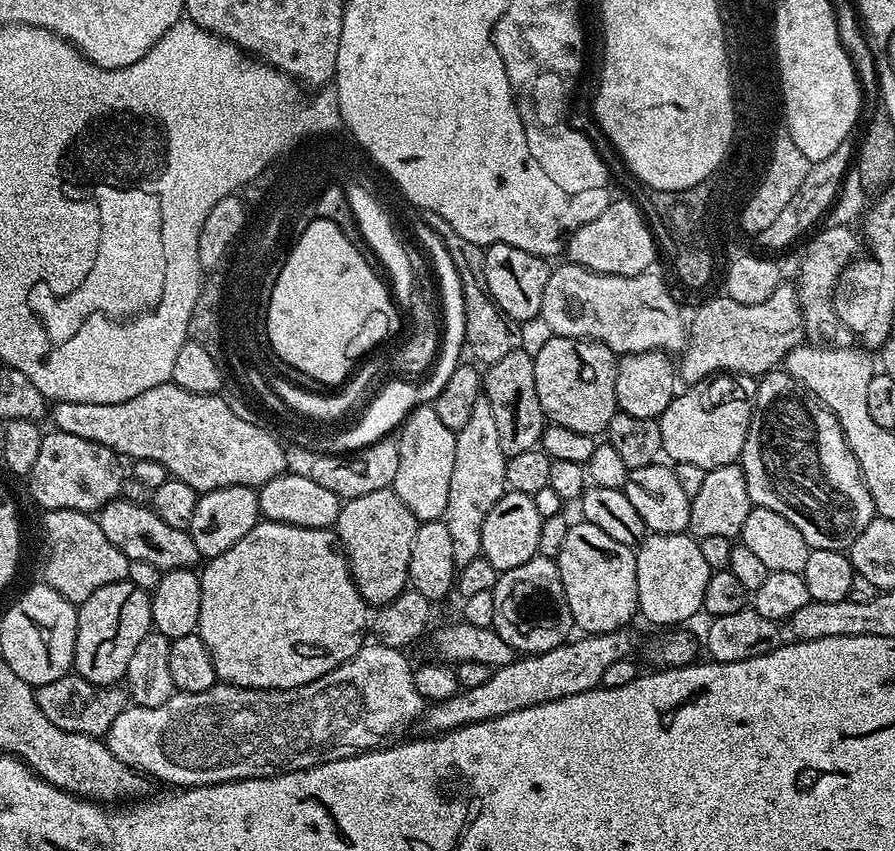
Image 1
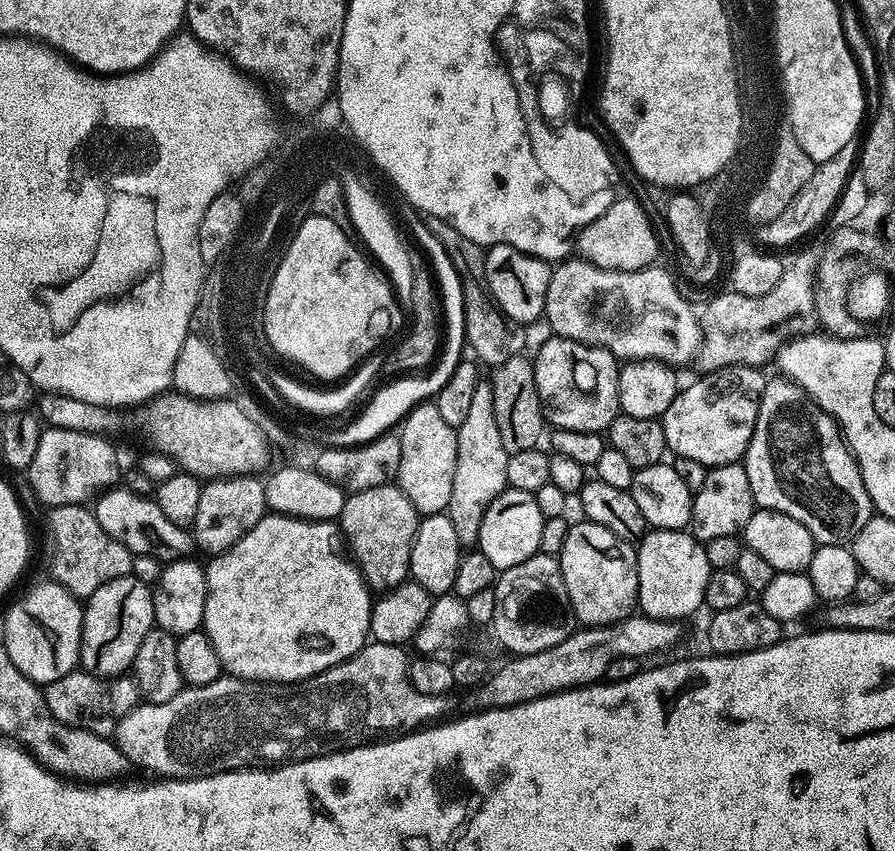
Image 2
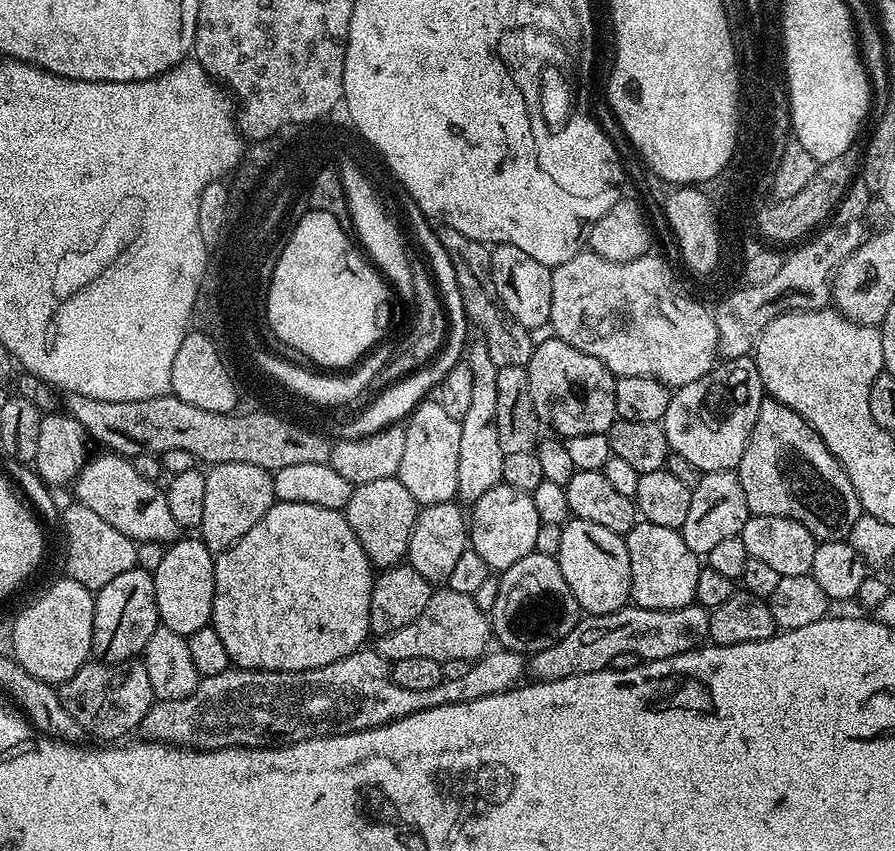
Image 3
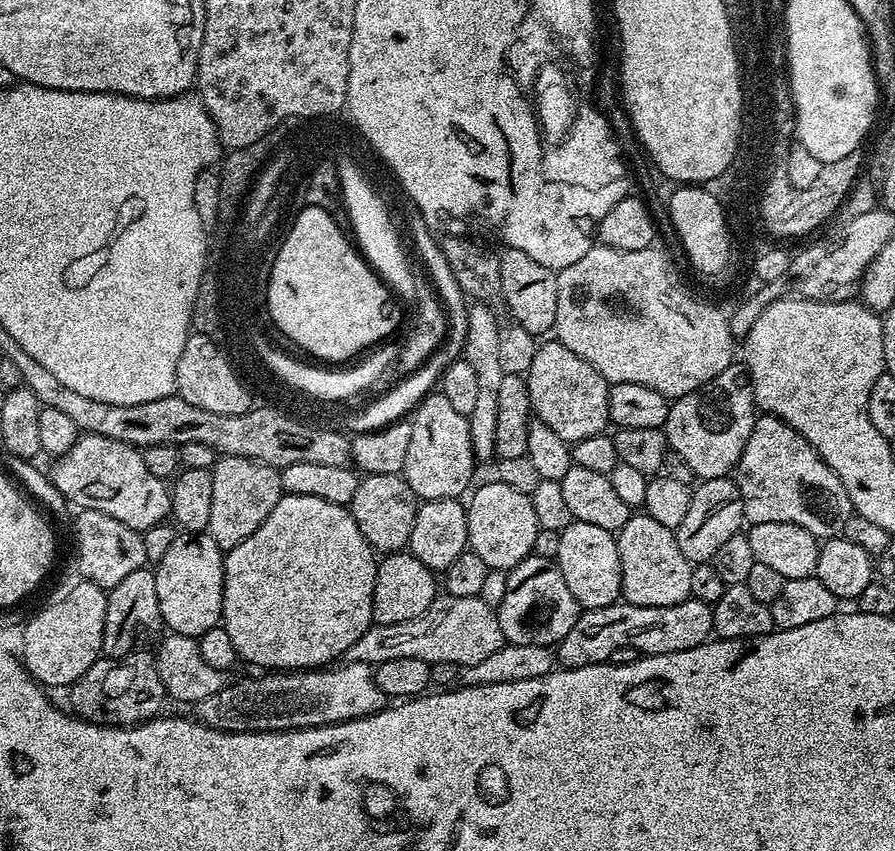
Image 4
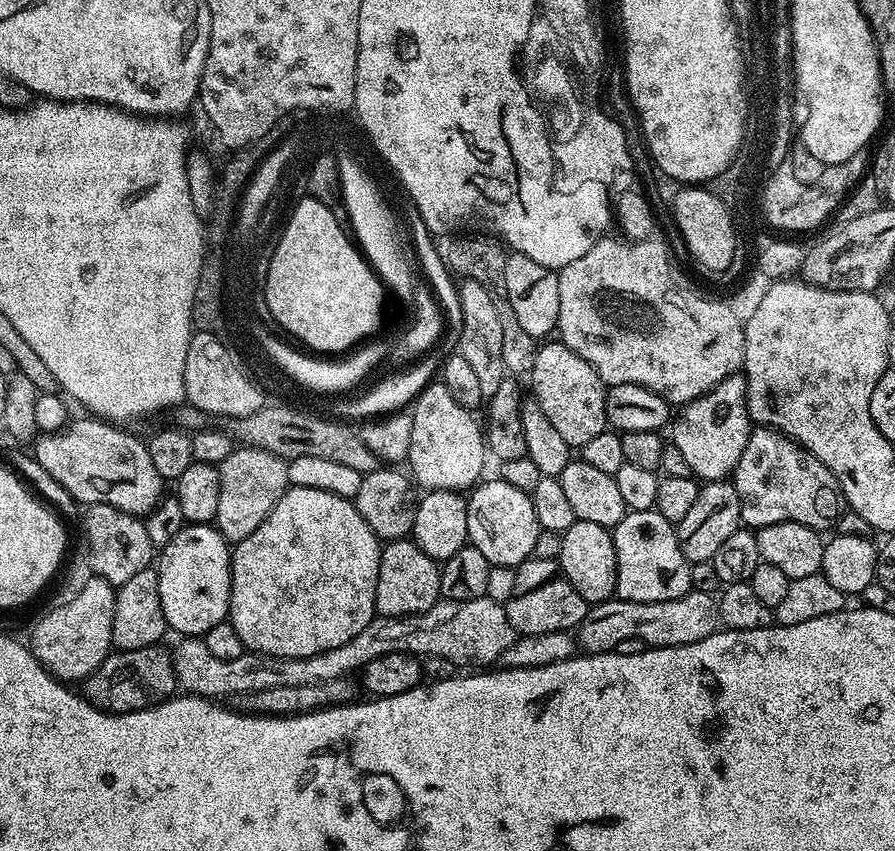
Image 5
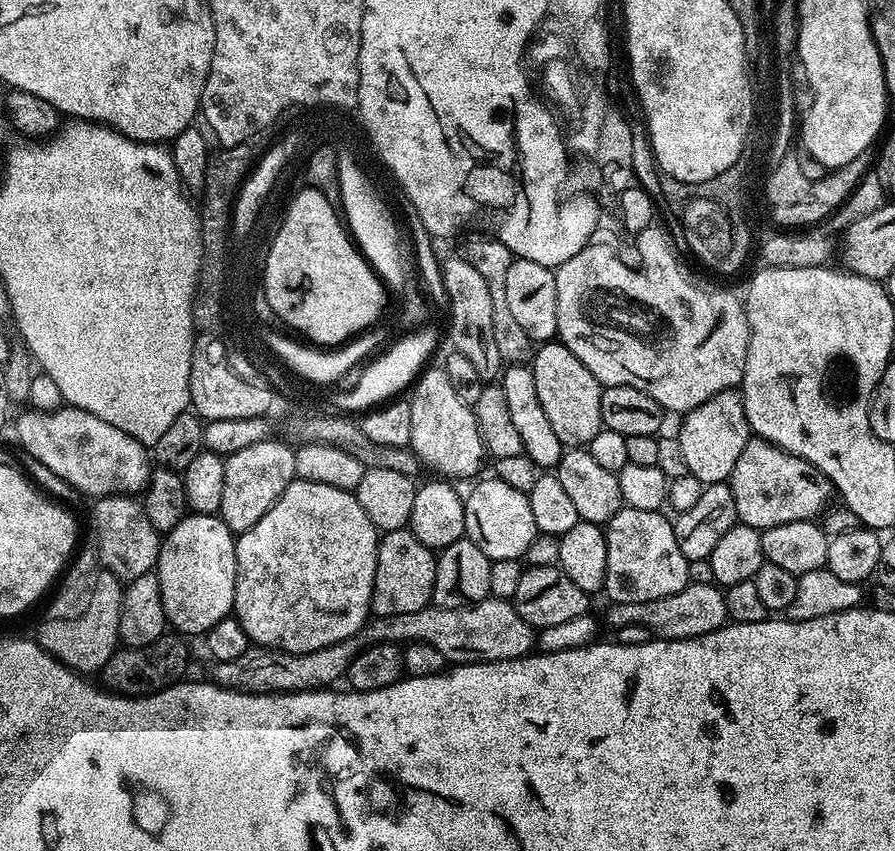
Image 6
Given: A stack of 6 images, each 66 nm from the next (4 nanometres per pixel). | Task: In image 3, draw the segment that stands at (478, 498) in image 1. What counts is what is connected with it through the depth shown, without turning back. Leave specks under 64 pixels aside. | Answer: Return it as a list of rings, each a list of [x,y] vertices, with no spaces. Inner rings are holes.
[[[483,342],[469,347],[466,352],[466,363],[474,373],[472,401],[466,410],[466,418],[460,420],[462,430],[461,445],[458,446],[458,490],[461,501],[474,502],[494,486],[502,482],[502,462],[504,451],[498,442],[498,374],[500,369],[490,362],[490,350]]]

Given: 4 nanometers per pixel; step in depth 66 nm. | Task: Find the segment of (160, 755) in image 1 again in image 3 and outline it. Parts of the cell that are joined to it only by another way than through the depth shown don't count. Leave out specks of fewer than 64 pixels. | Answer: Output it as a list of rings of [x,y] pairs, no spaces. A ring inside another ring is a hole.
[[[497,647],[485,652],[479,660],[469,663],[466,675],[462,678],[445,679],[434,690],[402,690],[402,686],[394,682],[389,661],[383,660],[375,650],[364,651],[351,652],[338,662],[330,662],[330,666],[301,672],[258,672],[250,668],[229,666],[222,674],[203,677],[194,694],[186,698],[153,703],[146,718],[142,718],[139,731],[144,732],[145,741],[159,742],[185,750],[214,752],[219,748],[270,748],[297,744],[319,736],[341,736],[370,730],[422,710],[458,702],[474,702],[490,694],[508,692],[517,687],[526,676],[525,653]]]

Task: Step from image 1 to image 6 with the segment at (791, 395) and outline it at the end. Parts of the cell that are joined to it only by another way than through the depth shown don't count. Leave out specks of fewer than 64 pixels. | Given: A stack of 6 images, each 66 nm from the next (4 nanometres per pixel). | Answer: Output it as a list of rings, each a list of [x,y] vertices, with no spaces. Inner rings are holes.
[[[759,438],[749,439],[738,462],[734,462],[730,487],[737,521],[761,530],[786,522],[815,521],[829,507],[828,499],[834,496],[832,483],[814,465]]]

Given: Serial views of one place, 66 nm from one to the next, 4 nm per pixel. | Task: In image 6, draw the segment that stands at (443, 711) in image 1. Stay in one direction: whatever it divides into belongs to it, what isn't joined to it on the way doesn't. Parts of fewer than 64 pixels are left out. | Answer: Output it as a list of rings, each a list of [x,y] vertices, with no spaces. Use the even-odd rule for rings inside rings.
[[[689,582],[682,590],[678,590],[678,594],[670,594],[666,598],[641,604],[612,604],[609,609],[608,620],[613,624],[613,629],[619,630],[637,624],[661,640],[693,640],[729,623],[724,592],[715,583]]]

